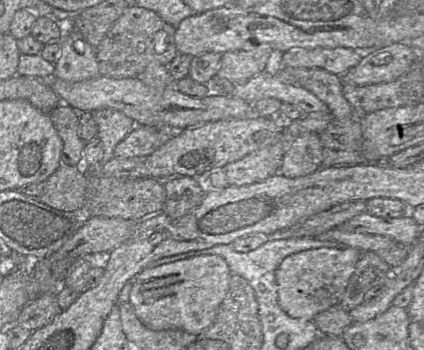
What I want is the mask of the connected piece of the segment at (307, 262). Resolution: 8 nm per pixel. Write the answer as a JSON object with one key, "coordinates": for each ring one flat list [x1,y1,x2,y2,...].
{"coordinates":[[324,247,287,256,276,270,281,309,292,318,313,320,318,313,339,305,361,253,351,247]]}

